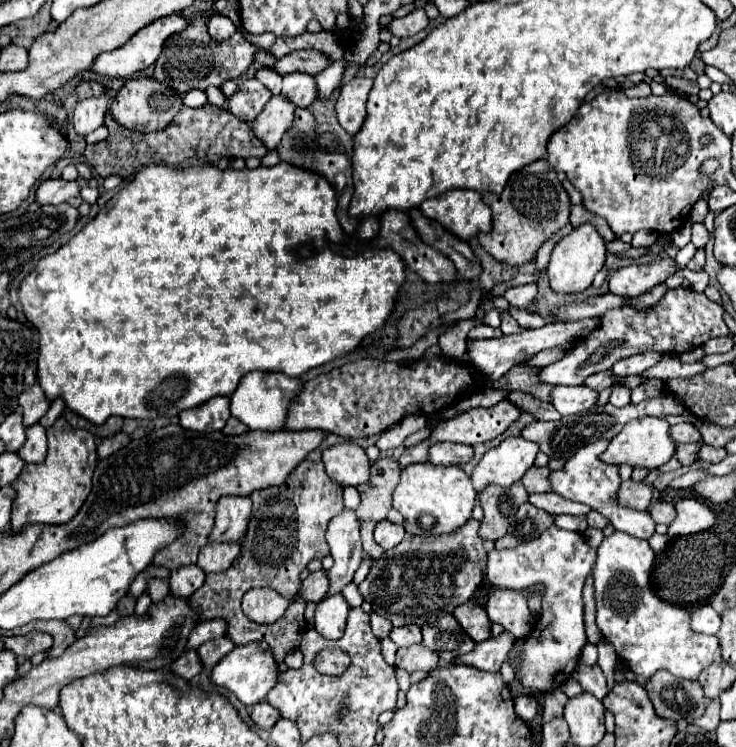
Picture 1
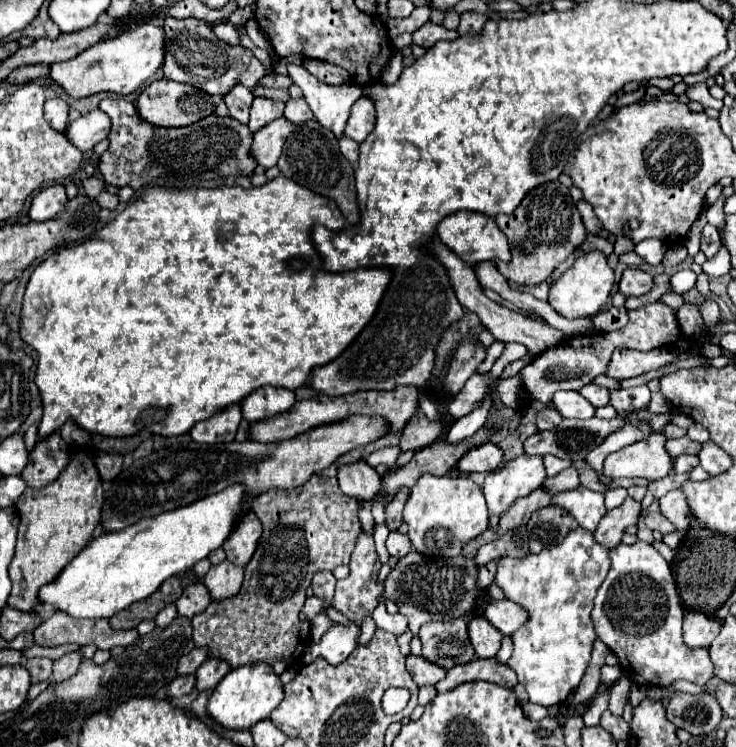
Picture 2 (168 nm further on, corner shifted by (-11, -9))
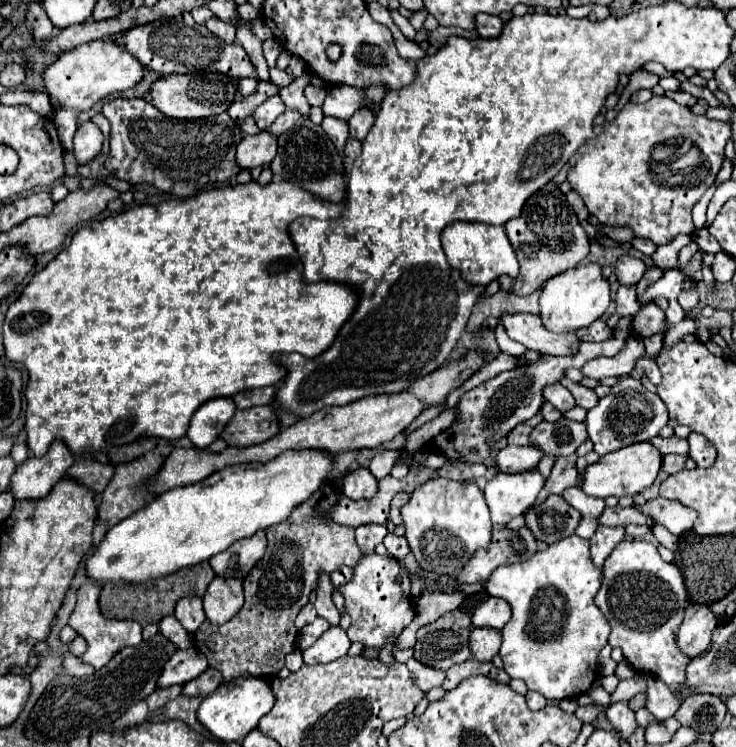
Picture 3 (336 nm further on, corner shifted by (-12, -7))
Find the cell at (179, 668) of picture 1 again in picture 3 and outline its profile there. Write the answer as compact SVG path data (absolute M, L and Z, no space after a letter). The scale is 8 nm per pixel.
M170 686L170 688L158 688L156 692L152 692L152 696L148 696L148 706L150 712L156 712L158 708L162 708L164 704L168 704L170 700L174 700L176 696L180 696L182 686Z

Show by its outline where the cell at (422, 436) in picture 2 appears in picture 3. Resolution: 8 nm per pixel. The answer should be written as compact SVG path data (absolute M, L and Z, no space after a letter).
M384 450L384 452L376 452L372 462L370 462L370 472L376 478L384 478L390 474L390 470L394 468L394 464L402 458L402 450Z

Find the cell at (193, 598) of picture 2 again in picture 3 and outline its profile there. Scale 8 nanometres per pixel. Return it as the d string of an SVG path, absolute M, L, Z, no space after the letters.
M188 596L188 598L180 598L174 610L176 620L192 634L196 632L196 628L200 628L200 624L206 620L204 608L202 608L202 598L198 596Z

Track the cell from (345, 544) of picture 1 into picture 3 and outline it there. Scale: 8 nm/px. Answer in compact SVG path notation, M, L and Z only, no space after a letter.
M366 554L356 564L352 580L338 588L346 600L346 612L352 618L352 624L346 630L352 642L358 640L364 646L382 648L388 636L400 634L412 622L414 608L410 610L410 602L404 602L402 588L396 586L396 578L400 572L402 572L402 566L396 558L380 556L380 554Z

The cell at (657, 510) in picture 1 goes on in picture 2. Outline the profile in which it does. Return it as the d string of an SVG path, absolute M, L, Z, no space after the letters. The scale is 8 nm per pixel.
M649 512L649 514L643 514L641 518L643 518L643 522L645 522L645 526L649 530L659 530L661 534L675 532L675 526L663 514L659 514L659 512Z

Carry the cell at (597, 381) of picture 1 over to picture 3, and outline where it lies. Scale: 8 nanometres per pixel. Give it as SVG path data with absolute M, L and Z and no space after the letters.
M564 378L562 380L562 384L572 392L572 396L576 398L576 404L578 406L582 406L582 408L594 408L596 404L598 404L598 394L594 392L594 390L590 390L590 388L584 388L582 384L576 384L576 382L572 382L572 380L568 380L568 378Z

